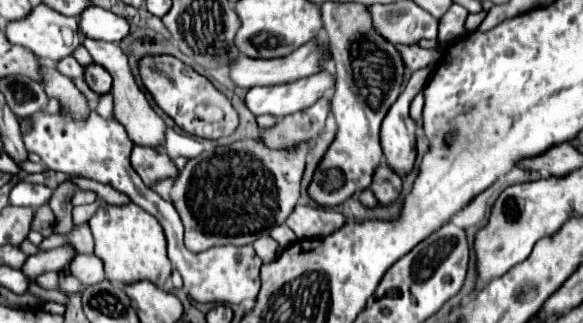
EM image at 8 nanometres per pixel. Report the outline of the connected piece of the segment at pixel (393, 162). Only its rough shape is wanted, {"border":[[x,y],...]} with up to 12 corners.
{"border":[[414,73],[382,121],[380,145],[390,169],[406,175],[416,161],[412,99],[433,79]]}

